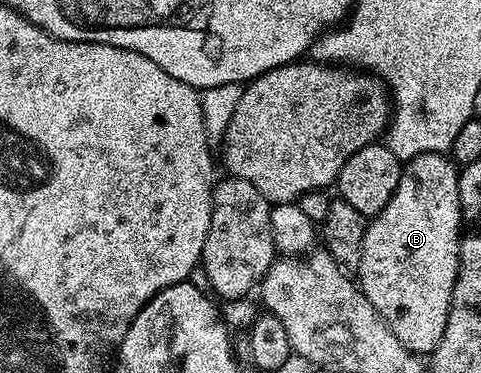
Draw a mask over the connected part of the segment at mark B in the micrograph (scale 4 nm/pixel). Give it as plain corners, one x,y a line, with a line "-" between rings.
440,152
419,154
404,161
395,194
391,194
387,206
383,206
378,216
366,223
361,239
361,257
355,269
361,293
391,330
391,334
395,334
395,338
399,338
407,350
418,354
432,353
443,338
443,330
447,326
451,294
457,281
457,255
463,231
458,175
458,165

